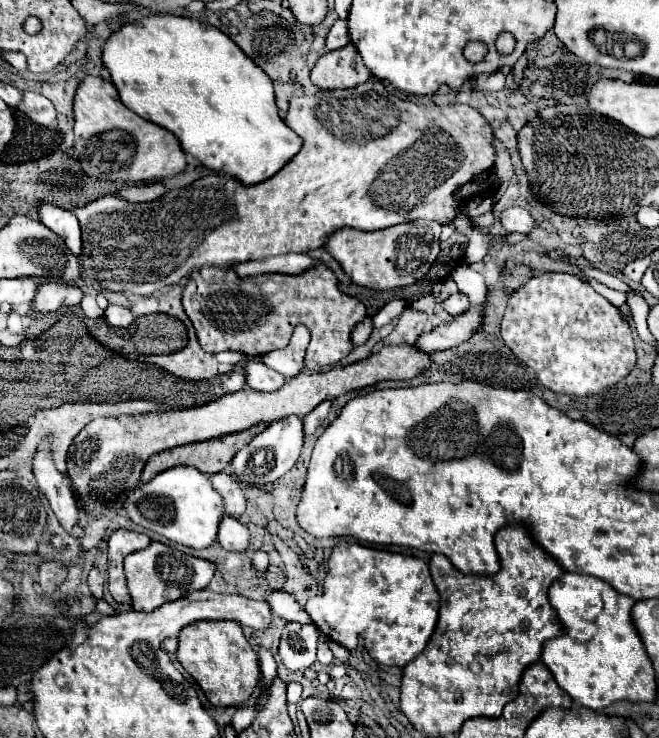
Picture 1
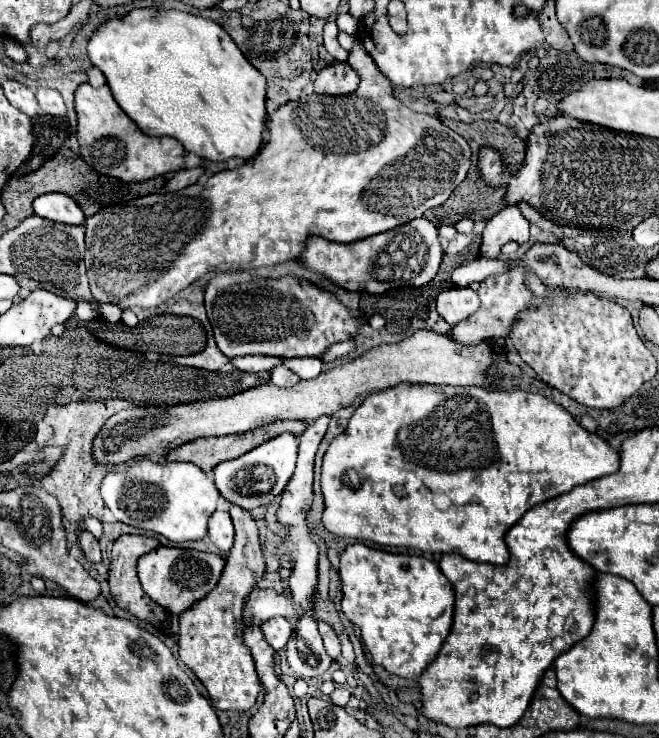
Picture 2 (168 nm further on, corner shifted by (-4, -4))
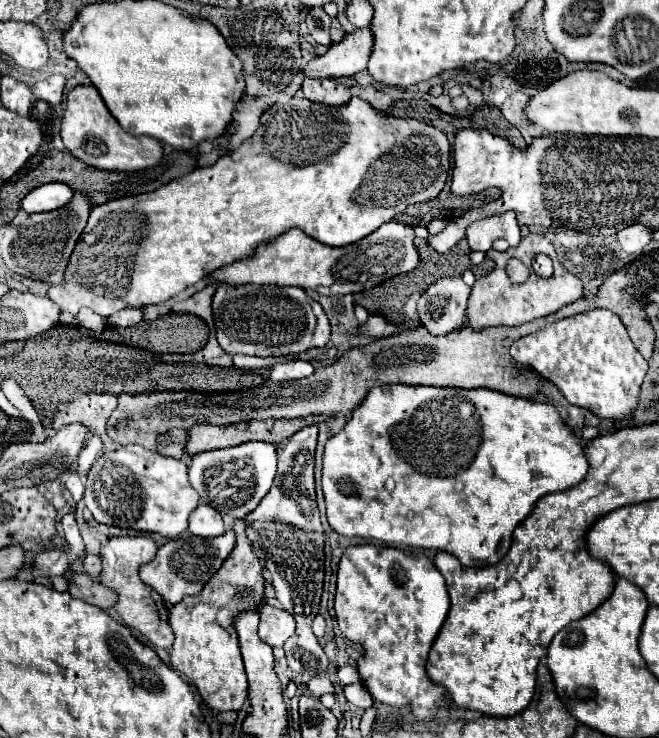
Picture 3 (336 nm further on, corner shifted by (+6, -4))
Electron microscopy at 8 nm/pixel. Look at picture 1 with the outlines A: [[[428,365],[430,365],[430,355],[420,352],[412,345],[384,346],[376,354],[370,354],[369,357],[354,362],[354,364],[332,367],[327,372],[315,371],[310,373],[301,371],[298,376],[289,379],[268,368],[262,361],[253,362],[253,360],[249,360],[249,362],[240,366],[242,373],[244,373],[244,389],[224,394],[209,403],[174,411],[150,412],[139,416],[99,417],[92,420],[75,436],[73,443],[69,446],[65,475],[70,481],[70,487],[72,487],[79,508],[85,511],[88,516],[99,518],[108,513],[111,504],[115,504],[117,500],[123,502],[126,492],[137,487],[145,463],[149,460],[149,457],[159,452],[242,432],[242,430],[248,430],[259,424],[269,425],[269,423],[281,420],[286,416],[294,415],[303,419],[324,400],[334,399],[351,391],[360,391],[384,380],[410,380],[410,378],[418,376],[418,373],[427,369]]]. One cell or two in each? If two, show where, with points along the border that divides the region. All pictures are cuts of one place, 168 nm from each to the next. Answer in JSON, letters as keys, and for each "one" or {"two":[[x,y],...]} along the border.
{"A":{"two":[[286,379],[273,391],[260,392],[245,387]]}}

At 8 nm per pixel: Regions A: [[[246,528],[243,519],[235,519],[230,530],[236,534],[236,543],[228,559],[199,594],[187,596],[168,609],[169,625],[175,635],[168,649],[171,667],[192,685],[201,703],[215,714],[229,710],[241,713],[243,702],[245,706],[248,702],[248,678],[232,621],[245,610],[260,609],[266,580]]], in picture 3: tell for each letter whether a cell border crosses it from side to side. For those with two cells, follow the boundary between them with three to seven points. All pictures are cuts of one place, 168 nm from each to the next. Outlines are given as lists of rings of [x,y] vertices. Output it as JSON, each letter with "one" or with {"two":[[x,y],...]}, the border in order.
{"A":"one"}

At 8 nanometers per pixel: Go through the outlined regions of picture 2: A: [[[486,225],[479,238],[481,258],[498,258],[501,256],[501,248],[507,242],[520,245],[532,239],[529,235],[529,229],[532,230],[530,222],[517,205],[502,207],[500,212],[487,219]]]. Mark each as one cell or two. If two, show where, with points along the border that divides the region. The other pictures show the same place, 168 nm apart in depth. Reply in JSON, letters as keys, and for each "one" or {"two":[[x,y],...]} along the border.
{"A":"one"}

